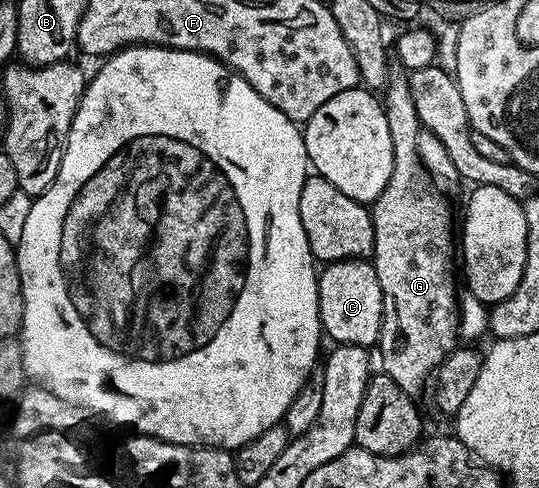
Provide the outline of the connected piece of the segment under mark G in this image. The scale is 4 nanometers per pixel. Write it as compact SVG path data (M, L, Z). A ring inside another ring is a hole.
M388 75L381 100L387 109L389 138L393 138L393 174L370 205L375 235L373 263L383 295L377 360L383 363L385 375L415 398L426 384L428 387L435 369L460 339L460 297L455 296L455 276L451 273L451 247L456 247L457 232L451 229L451 208L444 193L433 183L417 154L421 125L417 110L413 110L407 76Z

